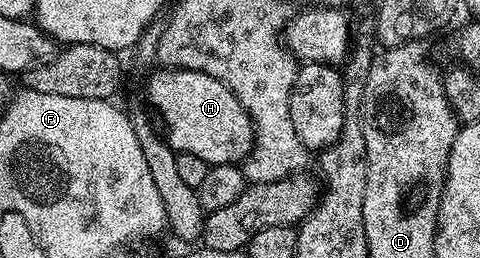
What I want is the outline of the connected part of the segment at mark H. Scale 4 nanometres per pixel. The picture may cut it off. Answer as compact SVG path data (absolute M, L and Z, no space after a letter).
M156 71L148 79L147 106L164 122L163 134L177 153L194 153L208 164L239 164L254 146L252 118L222 81L201 71Z

